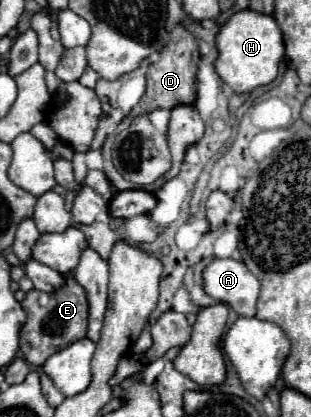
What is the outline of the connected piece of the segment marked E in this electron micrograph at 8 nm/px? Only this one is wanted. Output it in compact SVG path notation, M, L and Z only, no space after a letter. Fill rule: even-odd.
M62 274L66 284L56 288L54 292L40 292L40 290L30 290L22 302L22 308L28 316L22 332L20 332L20 350L24 352L24 360L28 360L34 366L42 366L54 352L60 348L66 348L68 344L80 340L86 336L88 330L88 298L84 288L76 282L74 274ZM28 332L38 332L40 334L40 344L32 346L26 340Z

